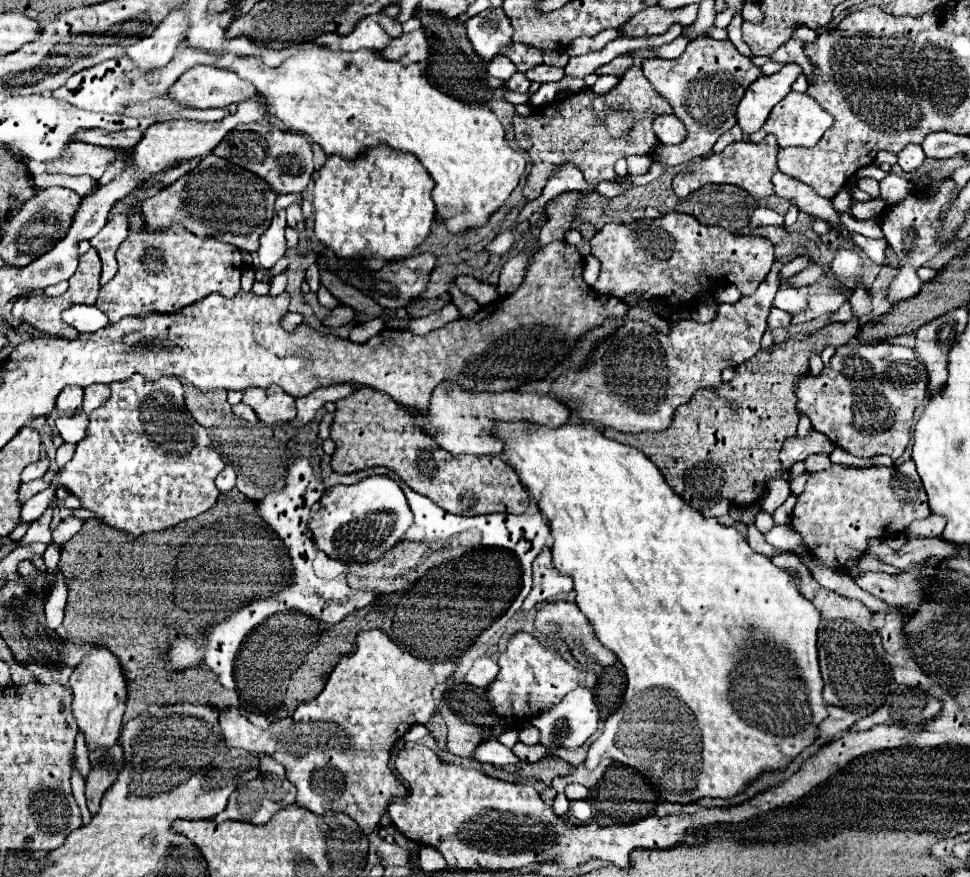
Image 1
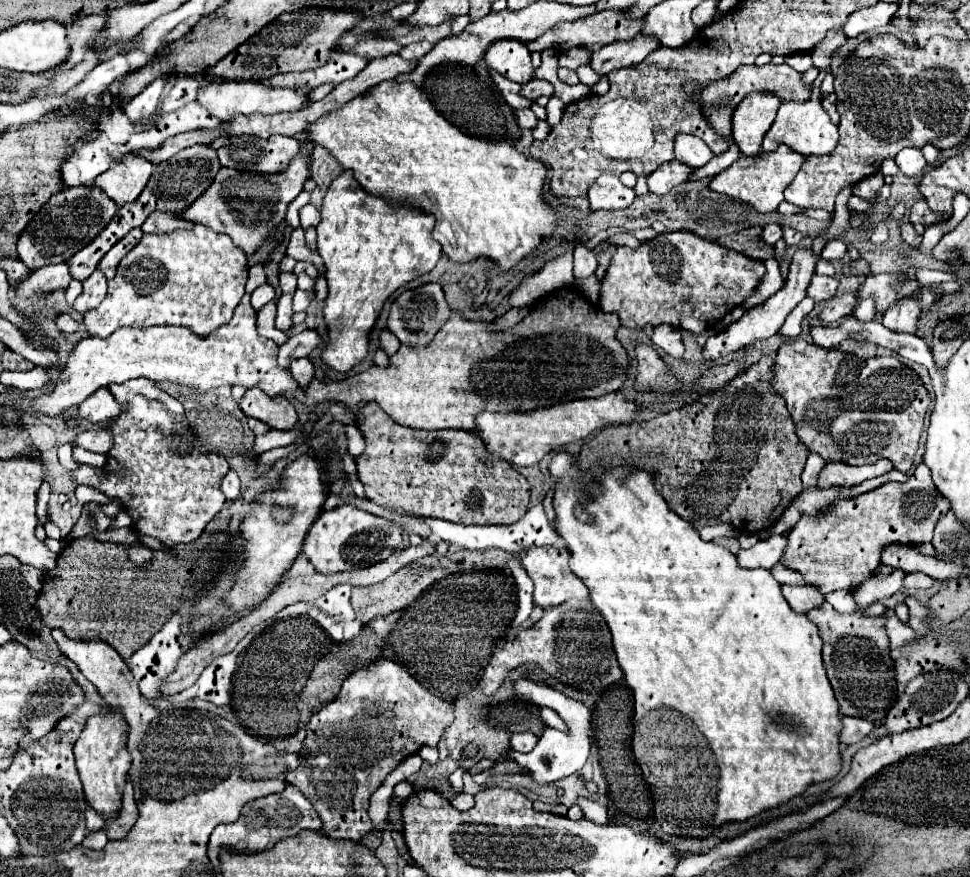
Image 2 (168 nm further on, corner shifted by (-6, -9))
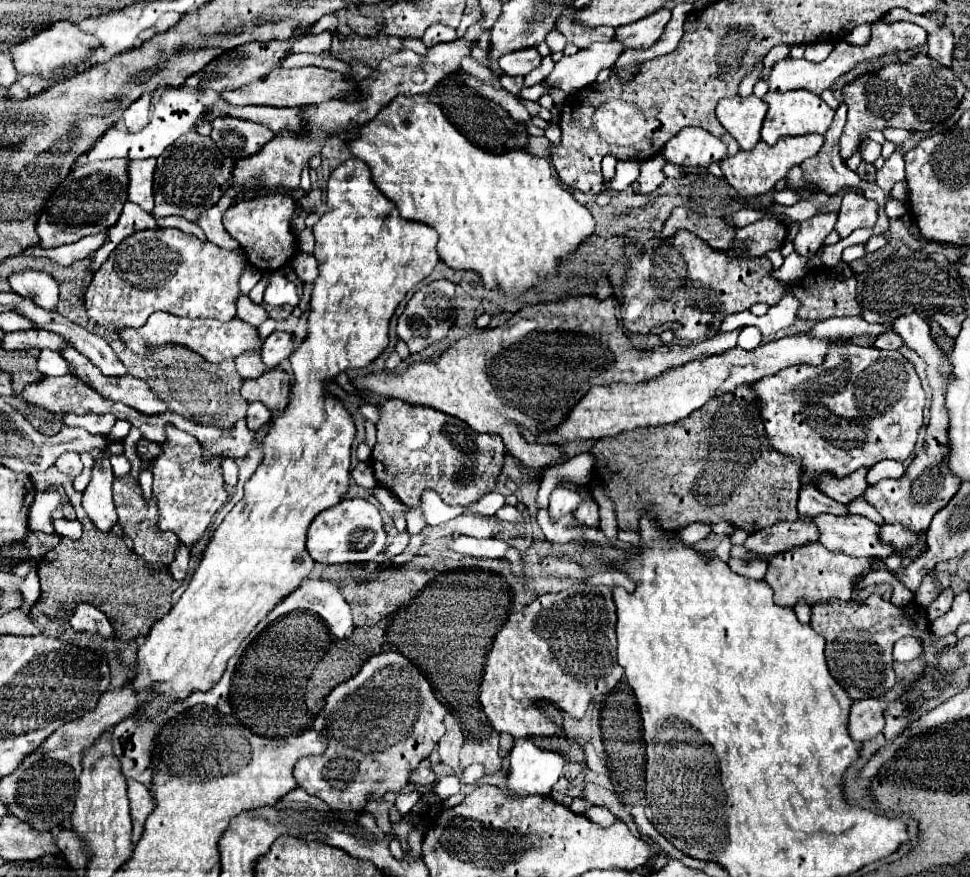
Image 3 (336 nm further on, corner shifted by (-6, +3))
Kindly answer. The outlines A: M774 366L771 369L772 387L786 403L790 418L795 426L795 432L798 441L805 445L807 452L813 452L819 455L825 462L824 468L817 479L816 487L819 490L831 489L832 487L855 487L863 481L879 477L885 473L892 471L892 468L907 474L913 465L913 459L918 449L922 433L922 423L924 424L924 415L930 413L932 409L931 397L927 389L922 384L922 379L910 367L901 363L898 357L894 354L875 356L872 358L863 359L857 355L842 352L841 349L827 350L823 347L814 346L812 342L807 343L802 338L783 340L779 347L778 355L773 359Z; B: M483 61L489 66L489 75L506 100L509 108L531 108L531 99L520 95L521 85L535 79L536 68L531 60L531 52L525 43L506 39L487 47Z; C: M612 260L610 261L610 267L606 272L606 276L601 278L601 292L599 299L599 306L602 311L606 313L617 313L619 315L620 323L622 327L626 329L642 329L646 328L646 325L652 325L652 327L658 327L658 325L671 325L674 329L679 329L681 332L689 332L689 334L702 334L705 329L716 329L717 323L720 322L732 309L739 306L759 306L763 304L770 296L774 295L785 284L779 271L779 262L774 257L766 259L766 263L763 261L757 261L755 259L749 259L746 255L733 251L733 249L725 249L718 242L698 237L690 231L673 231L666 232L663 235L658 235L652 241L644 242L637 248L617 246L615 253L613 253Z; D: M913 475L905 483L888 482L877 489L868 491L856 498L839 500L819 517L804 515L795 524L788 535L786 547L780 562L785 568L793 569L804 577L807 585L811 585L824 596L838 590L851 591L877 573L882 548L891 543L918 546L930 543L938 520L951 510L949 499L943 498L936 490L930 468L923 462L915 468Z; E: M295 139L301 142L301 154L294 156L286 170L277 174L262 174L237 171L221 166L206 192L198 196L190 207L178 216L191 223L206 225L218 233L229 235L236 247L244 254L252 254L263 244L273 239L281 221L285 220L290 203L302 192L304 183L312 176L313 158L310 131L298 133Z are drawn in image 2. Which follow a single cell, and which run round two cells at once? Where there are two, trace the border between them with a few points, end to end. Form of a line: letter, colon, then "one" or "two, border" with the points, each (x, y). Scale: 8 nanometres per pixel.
A: two, border (825, 462), (841, 461), (861, 465), (886, 458), (893, 467)
B: two, border (489, 68), (494, 68), (520, 86)
C: two, border (766, 263), (765, 273), (743, 305)
D: one
E: one

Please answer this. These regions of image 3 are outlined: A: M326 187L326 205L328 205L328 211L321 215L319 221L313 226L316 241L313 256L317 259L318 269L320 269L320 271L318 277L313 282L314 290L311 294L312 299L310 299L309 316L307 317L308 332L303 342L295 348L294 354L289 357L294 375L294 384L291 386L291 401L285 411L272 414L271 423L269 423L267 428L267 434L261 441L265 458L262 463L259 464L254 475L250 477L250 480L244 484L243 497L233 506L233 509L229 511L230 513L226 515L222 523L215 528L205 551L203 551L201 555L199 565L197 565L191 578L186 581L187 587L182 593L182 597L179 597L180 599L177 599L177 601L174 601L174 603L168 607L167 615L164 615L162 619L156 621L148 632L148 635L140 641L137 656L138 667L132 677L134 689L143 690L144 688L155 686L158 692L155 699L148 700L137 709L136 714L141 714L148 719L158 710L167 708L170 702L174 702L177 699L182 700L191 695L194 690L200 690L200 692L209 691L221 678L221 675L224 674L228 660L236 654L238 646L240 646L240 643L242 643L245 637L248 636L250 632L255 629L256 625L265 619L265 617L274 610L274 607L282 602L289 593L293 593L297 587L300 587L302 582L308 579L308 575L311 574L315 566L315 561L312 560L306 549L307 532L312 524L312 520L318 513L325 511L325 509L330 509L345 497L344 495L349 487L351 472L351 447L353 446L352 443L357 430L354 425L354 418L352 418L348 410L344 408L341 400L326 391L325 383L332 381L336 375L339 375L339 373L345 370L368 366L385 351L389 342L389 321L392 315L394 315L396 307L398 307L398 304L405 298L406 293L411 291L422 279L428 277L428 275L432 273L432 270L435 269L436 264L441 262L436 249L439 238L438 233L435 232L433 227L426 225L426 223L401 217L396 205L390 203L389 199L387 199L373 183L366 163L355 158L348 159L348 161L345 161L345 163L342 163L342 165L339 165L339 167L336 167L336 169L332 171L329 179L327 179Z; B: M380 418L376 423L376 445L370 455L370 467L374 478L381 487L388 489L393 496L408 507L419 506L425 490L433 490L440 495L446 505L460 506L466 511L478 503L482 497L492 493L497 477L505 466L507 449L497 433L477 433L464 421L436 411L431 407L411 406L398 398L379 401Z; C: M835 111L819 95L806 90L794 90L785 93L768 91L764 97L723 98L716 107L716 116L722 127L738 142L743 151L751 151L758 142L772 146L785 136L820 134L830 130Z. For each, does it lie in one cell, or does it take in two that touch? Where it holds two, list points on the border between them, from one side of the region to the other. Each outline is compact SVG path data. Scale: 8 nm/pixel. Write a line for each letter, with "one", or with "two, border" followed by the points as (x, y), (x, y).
A: one
B: one
C: two, border (761, 99), (767, 105), (760, 128), (761, 139)

